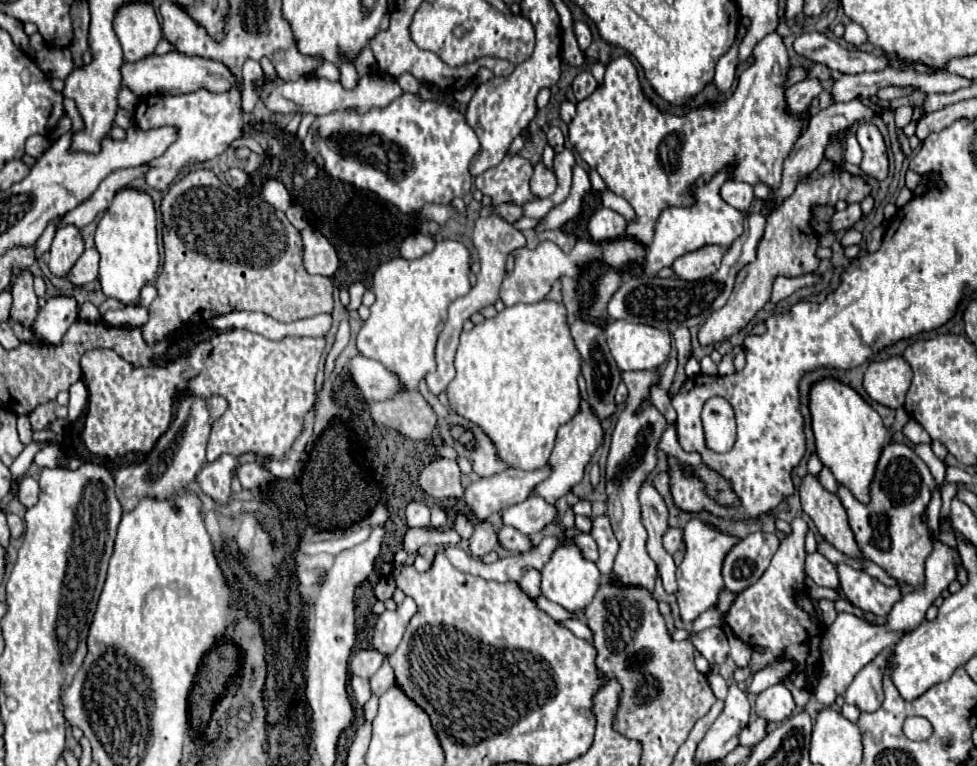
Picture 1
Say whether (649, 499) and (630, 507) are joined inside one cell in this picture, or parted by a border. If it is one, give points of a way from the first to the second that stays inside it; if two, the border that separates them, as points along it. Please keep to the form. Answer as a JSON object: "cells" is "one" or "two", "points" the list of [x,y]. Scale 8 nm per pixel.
{"cells":"two","points":[[648,480],[642,483],[639,492],[641,518],[647,531],[646,547],[648,555],[656,563],[659,573]]}

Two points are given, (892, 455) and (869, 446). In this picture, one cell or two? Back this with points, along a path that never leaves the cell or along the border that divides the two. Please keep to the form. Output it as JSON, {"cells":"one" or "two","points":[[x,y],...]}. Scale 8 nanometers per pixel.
{"cells":"two","points":[[869,505],[869,502],[871,502],[869,486],[872,484],[873,474],[875,474],[877,469],[877,462],[884,447],[891,441]]}

